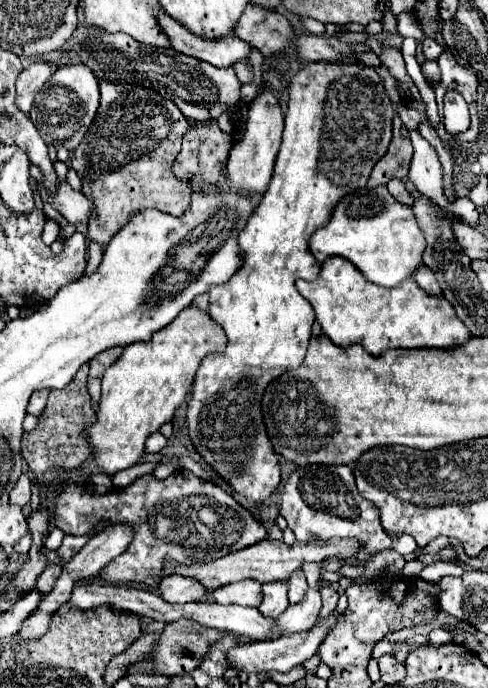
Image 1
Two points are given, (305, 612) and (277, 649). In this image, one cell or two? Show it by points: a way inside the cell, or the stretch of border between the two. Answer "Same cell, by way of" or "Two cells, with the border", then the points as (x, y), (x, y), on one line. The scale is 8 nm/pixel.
Two cells, with the border (268, 639), (276, 640), (282, 637), (291, 637), (293, 634), (310, 631), (310, 629), (312, 629), (312, 627), (315, 627), (316, 623), (318, 622)

